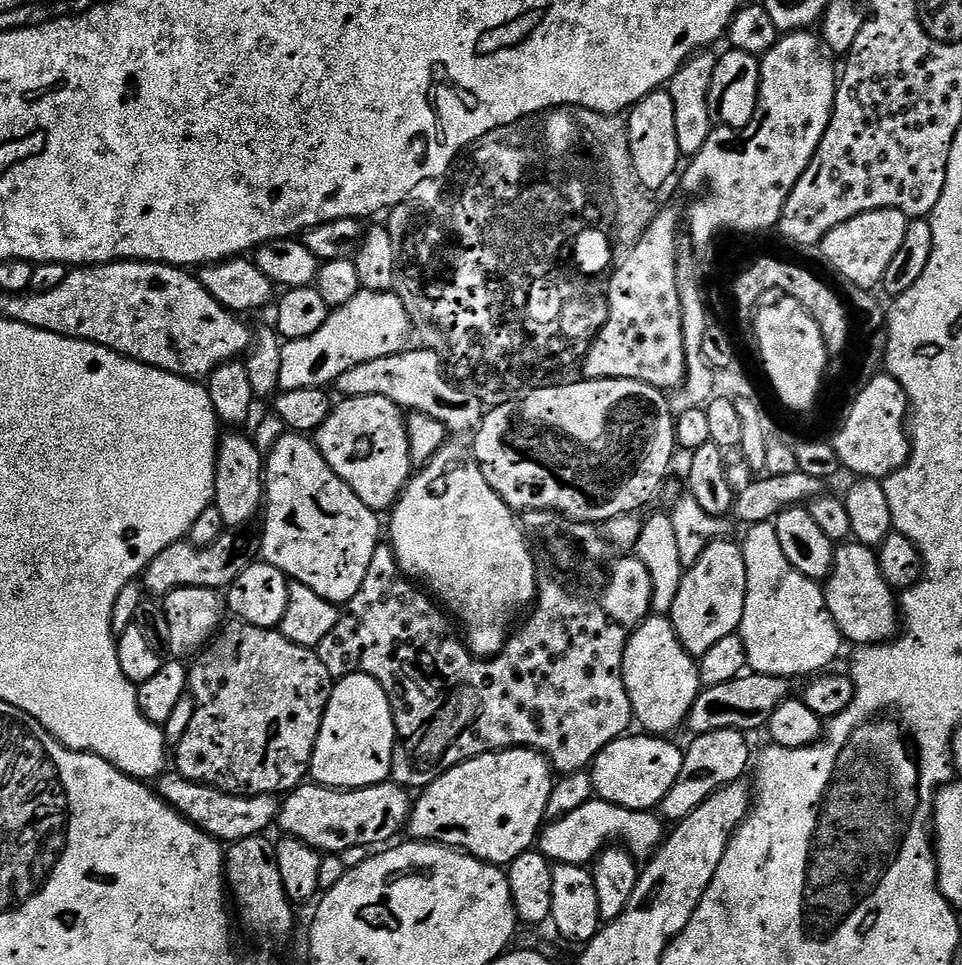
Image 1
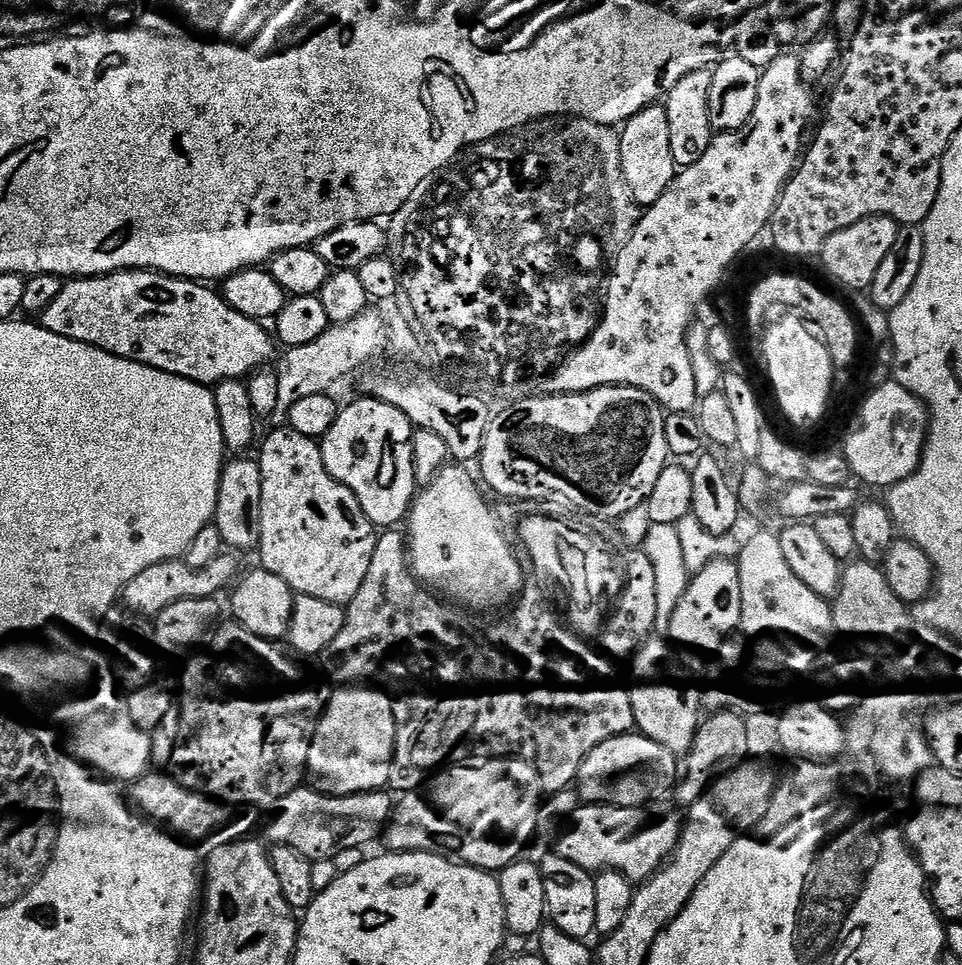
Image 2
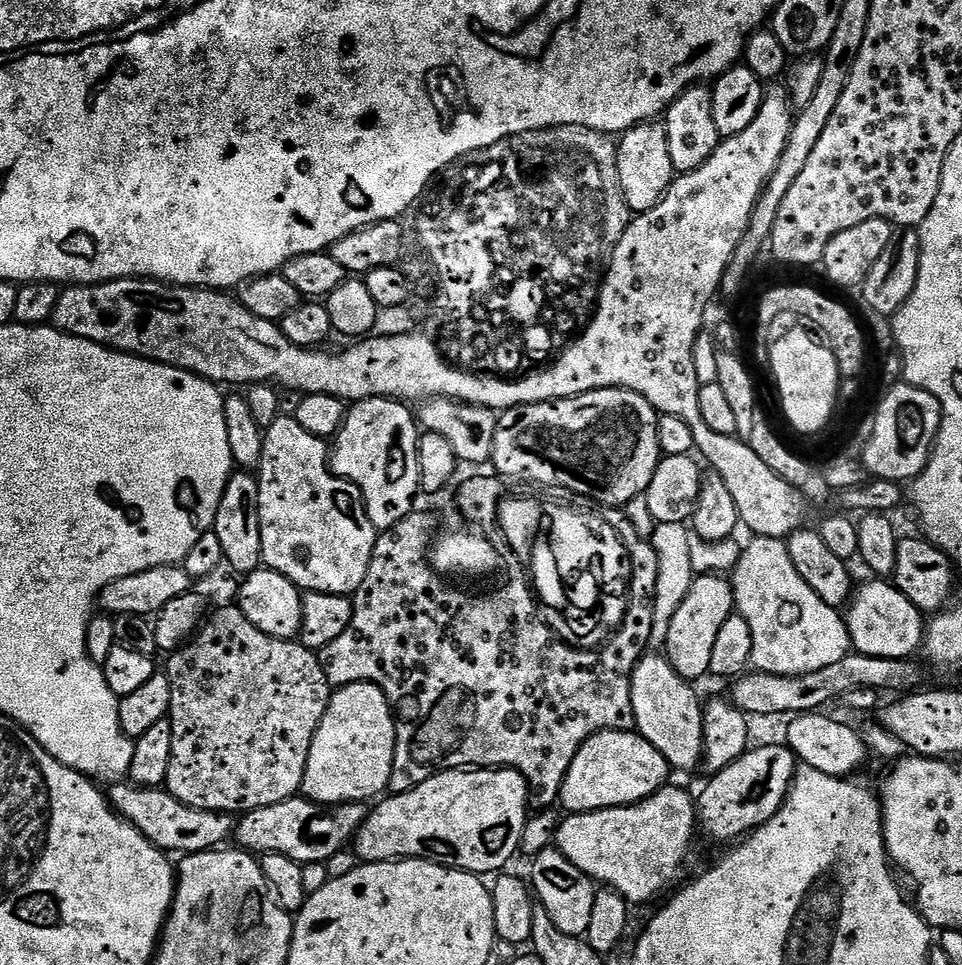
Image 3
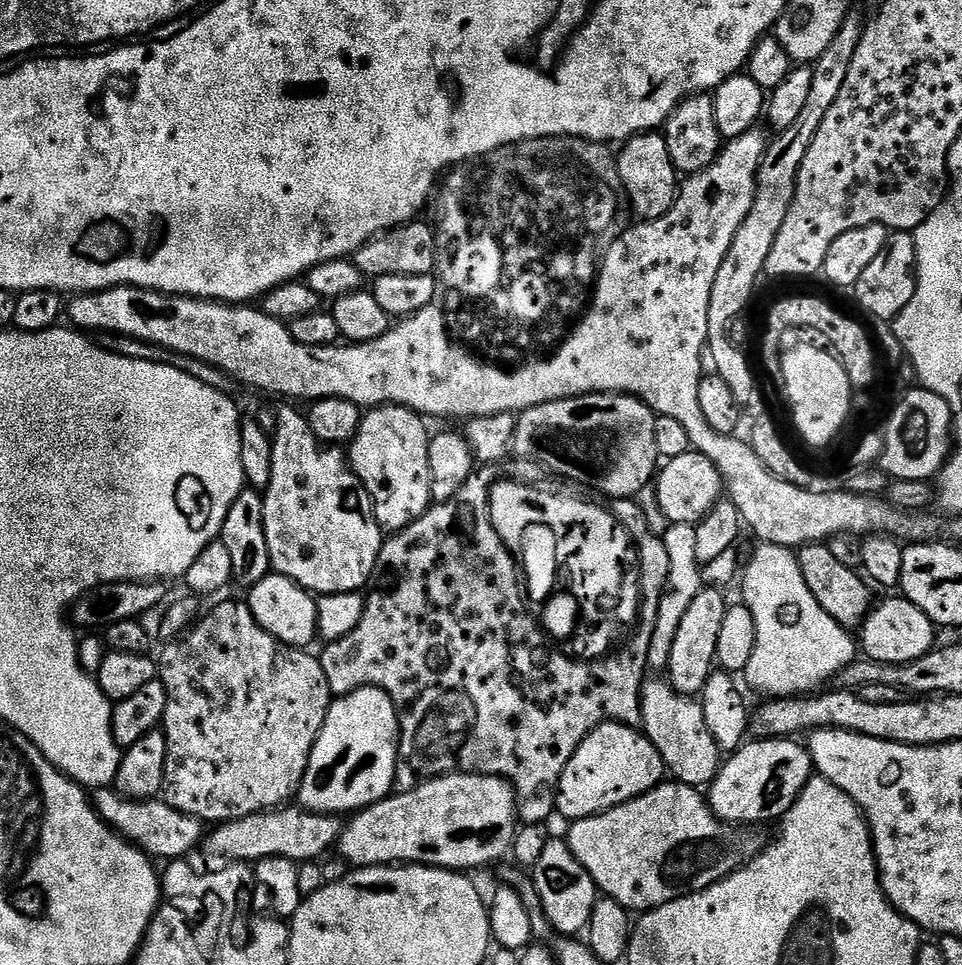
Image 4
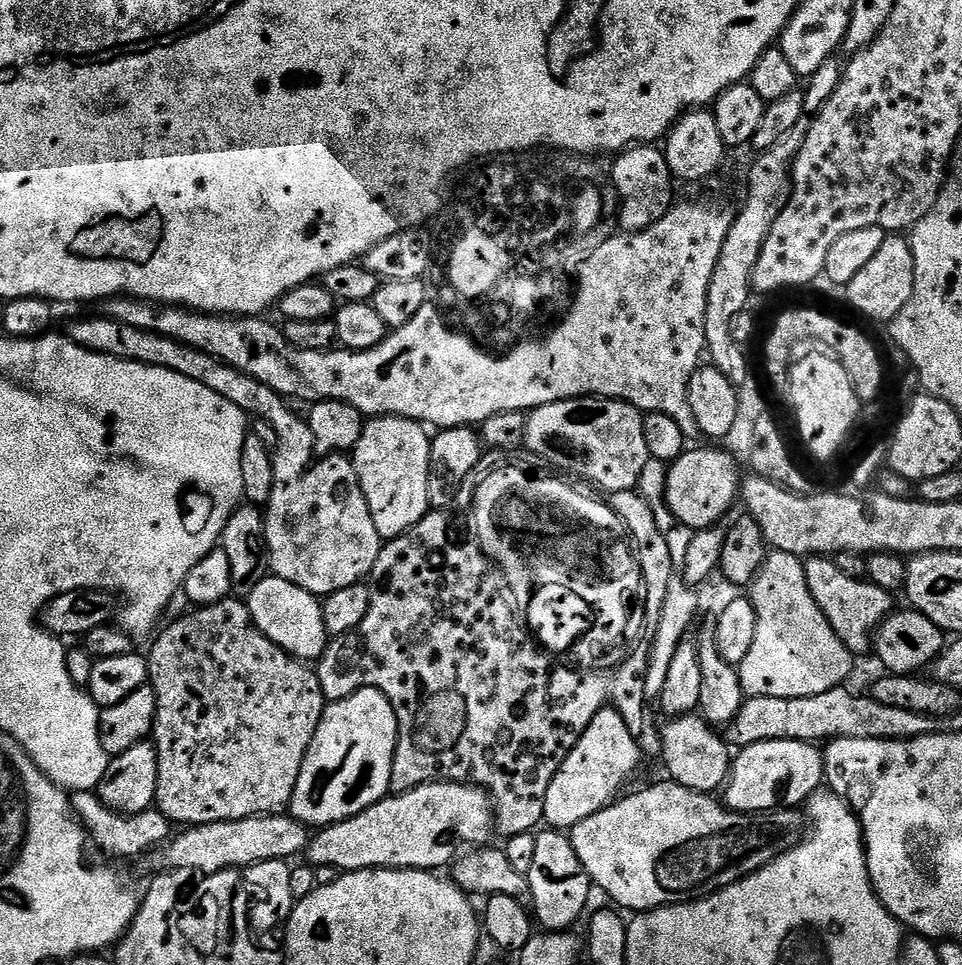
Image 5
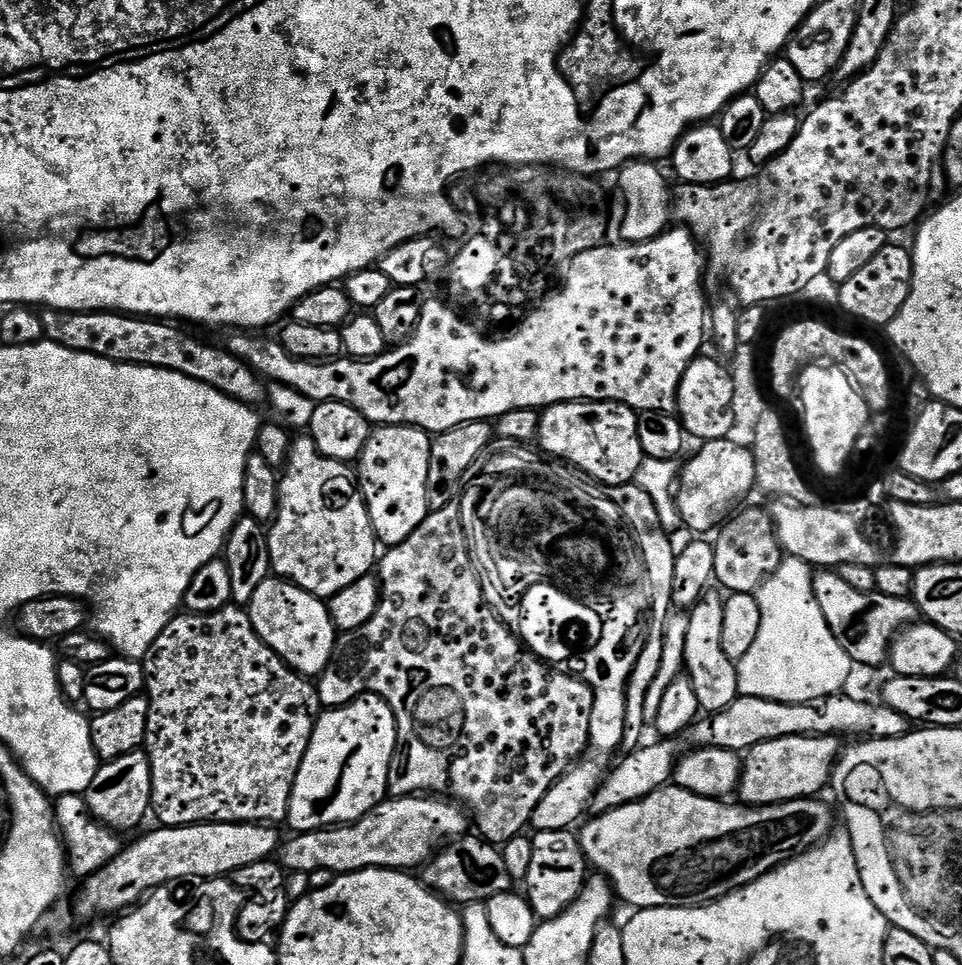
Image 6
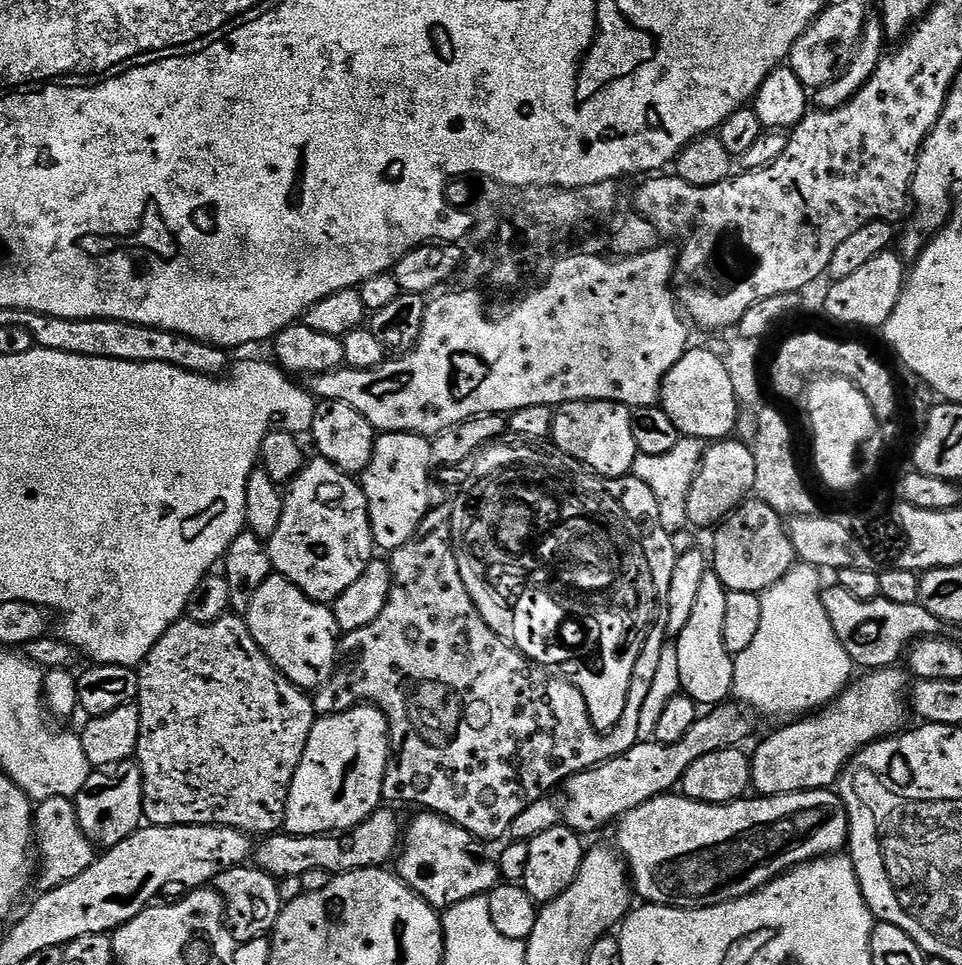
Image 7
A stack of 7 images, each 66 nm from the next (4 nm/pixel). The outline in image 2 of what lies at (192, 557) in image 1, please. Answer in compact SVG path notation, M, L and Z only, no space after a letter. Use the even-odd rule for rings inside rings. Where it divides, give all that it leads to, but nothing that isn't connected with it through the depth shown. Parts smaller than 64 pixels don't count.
M221 554L204 568L192 568L180 558L163 560L154 566L146 566L146 570L142 570L142 574L130 578L130 582L122 593L123 603L129 609L132 607L133 613L152 618L161 612L164 607L170 606L171 603L179 599L215 597L228 583L231 585L237 579L235 560L237 557L228 555L232 554Z

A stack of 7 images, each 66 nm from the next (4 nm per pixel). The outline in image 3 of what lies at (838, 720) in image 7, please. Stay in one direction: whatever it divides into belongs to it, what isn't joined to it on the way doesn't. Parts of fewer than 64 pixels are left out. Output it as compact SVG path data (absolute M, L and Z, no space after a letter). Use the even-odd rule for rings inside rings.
M787 743L764 744L761 748L749 747L743 752L726 770L715 773L712 780L704 789L698 792L698 824L712 840L736 840L747 837L749 834L762 827L778 810L784 805L784 799L788 796L788 791L792 788L792 779L798 771L798 761Z

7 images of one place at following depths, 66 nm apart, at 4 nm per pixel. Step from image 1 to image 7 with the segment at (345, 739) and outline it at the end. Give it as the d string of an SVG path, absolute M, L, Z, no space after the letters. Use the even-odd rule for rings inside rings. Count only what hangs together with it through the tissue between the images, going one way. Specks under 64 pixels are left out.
M365 702L333 716L320 716L288 791L283 831L289 836L339 834L368 819L382 804L389 755L388 720L381 708Z

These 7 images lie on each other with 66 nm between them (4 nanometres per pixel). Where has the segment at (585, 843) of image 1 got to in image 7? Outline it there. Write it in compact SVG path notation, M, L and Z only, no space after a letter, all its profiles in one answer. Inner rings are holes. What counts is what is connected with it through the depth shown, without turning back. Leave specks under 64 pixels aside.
M816 788L812 792L787 792L785 796L752 799L736 800L732 804L703 804L683 794L665 794L620 817L614 844L630 869L635 895L641 901L665 904L667 908L709 908L754 894L799 864L845 851L848 811L835 791Z

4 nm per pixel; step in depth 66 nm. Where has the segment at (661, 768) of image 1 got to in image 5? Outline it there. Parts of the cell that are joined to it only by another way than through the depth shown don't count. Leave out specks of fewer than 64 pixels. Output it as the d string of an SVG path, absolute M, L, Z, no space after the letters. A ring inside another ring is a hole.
M609 706L594 714L590 726L574 750L570 750L558 774L554 774L550 790L546 790L543 823L552 830L571 830L578 822L613 803L625 791L624 783L640 768L640 743L630 734L616 707Z

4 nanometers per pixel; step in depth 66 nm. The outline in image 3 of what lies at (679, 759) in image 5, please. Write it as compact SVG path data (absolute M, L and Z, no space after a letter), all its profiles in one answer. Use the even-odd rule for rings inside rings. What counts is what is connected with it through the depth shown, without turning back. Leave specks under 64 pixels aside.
M645 654L641 656L636 664L632 675L632 705L634 706L634 718L636 719L635 731L666 758L669 769L680 772L688 772L691 768L699 769L704 758L704 704L700 696L695 692L693 685L683 680L674 670L667 655L652 656Z

